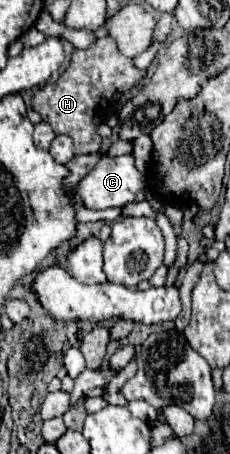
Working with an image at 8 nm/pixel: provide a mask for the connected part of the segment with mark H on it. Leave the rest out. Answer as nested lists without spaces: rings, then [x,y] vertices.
[[[103,37],[103,39],[97,39],[87,49],[73,49],[67,69],[59,75],[55,83],[47,83],[33,95],[31,107],[43,117],[45,123],[53,127],[57,135],[63,133],[75,141],[77,155],[99,153],[103,139],[97,135],[95,129],[103,121],[103,111],[111,99],[111,93],[129,91],[145,75],[147,75],[147,69],[137,69],[129,57],[117,51],[111,37]]]

